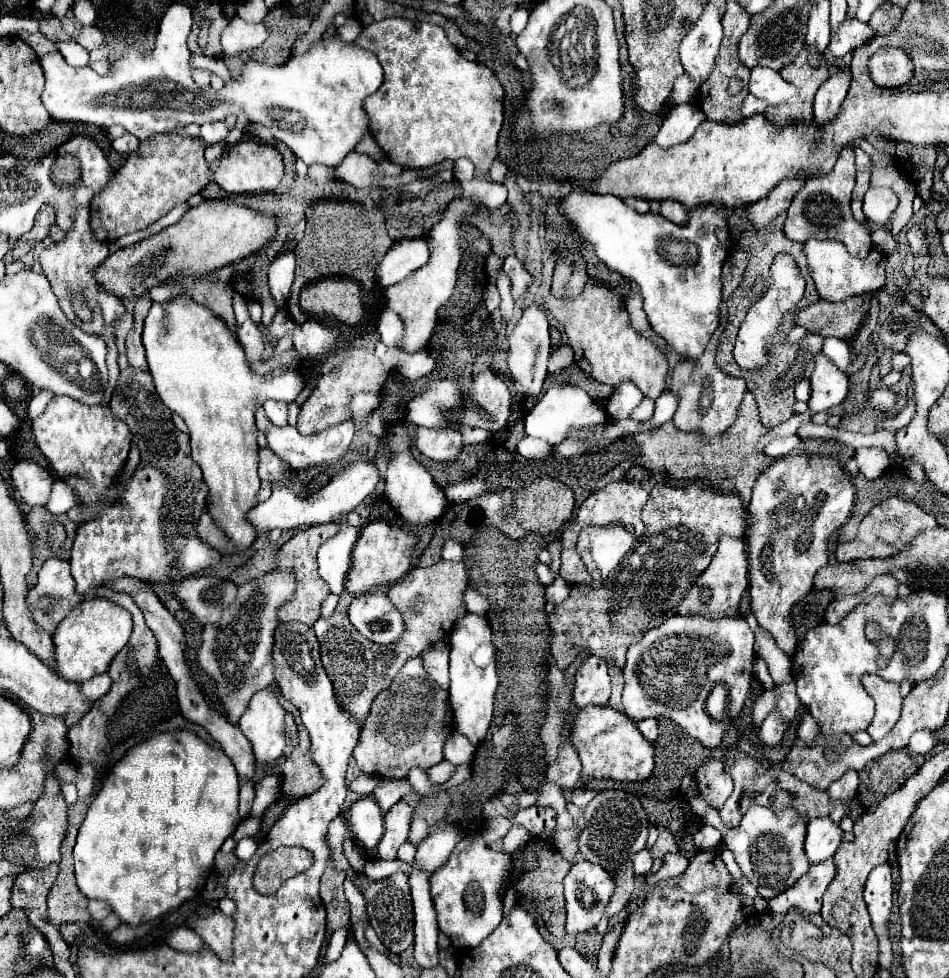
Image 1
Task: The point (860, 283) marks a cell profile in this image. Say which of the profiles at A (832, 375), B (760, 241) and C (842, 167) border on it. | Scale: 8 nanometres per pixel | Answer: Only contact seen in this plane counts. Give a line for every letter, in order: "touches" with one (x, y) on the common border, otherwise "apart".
A: apart
B: touches (809, 272)
C: touches (839, 242)

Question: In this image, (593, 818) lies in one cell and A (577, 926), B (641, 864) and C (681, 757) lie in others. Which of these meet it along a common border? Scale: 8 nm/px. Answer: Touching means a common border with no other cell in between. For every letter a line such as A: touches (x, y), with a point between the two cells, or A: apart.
A: touches (607, 872)
B: touches (632, 858)
C: touches (643, 810)

